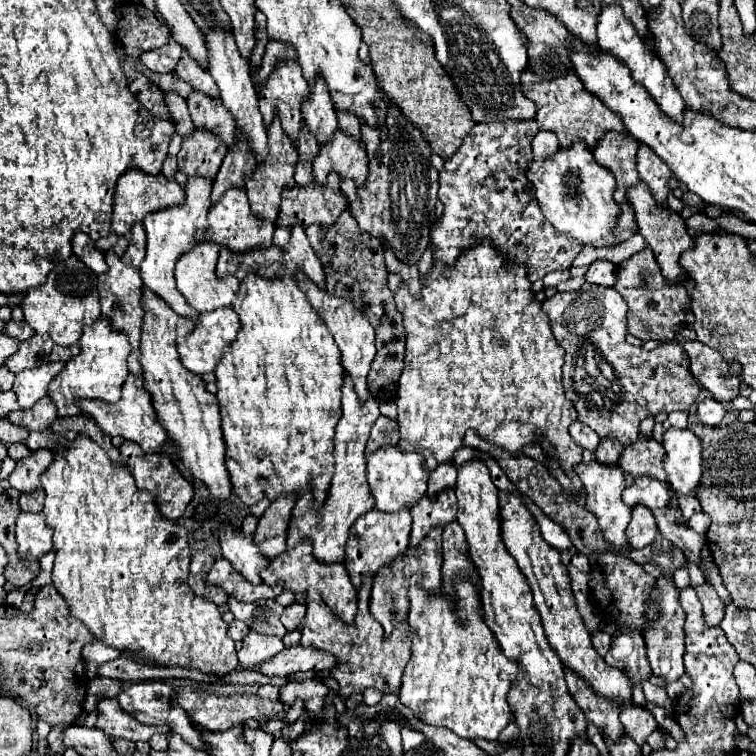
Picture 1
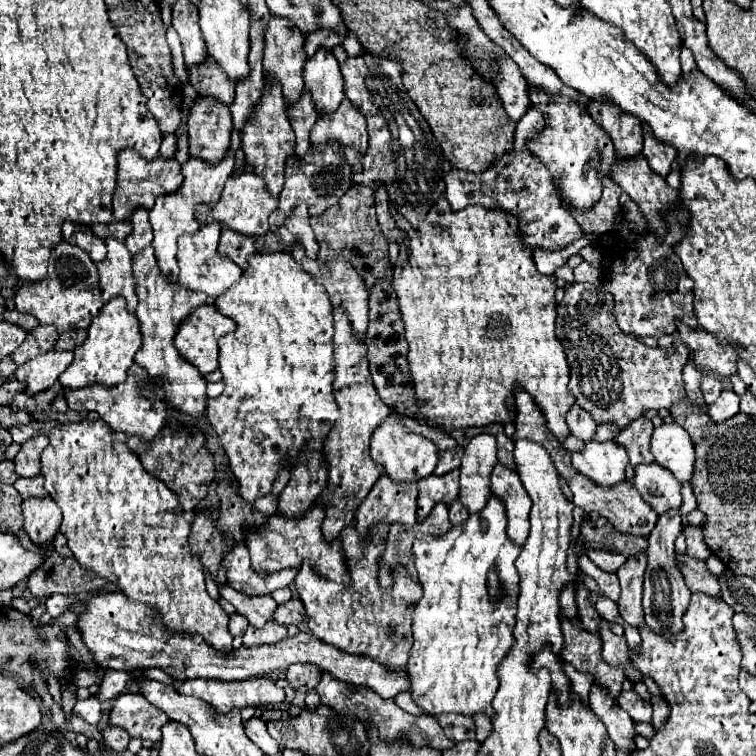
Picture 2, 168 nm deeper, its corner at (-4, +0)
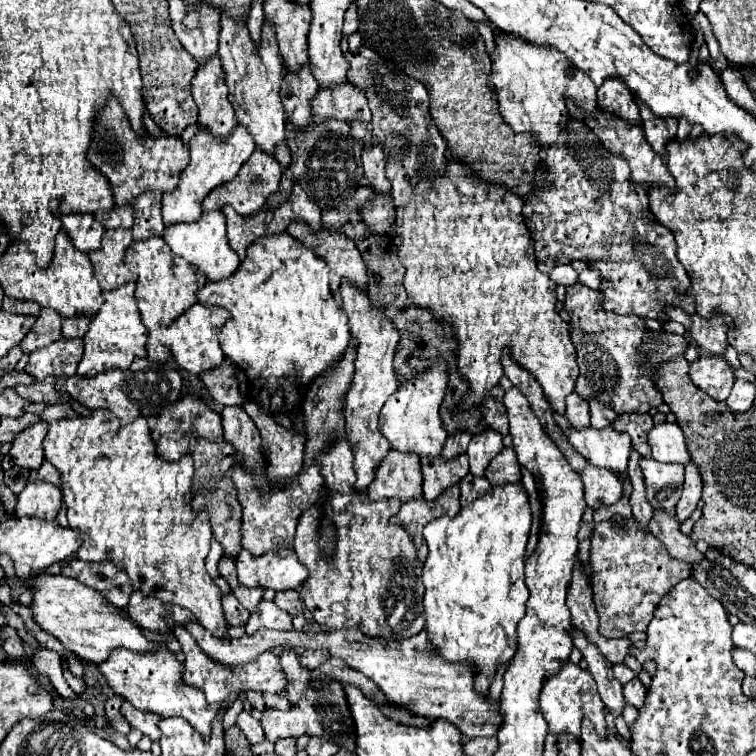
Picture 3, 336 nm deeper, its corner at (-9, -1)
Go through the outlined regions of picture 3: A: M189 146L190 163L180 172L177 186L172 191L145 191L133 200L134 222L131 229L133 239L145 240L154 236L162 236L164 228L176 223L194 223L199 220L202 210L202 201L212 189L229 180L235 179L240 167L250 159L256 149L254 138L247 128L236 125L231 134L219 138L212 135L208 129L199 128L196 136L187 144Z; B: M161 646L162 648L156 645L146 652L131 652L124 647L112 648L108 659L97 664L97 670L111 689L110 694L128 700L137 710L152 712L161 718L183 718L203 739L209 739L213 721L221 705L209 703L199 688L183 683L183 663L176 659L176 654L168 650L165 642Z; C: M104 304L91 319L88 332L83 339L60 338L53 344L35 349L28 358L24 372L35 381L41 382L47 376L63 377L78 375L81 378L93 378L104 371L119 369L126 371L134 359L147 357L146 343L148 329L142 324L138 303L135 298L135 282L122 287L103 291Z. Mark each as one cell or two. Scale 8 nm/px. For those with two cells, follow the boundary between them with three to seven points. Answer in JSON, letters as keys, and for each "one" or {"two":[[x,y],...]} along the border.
{"A":{"two":[[163,193],[160,211],[162,222],[165,226]]},"B":"one","C":{"two":[[83,339],[82,355],[76,368],[77,374]]}}

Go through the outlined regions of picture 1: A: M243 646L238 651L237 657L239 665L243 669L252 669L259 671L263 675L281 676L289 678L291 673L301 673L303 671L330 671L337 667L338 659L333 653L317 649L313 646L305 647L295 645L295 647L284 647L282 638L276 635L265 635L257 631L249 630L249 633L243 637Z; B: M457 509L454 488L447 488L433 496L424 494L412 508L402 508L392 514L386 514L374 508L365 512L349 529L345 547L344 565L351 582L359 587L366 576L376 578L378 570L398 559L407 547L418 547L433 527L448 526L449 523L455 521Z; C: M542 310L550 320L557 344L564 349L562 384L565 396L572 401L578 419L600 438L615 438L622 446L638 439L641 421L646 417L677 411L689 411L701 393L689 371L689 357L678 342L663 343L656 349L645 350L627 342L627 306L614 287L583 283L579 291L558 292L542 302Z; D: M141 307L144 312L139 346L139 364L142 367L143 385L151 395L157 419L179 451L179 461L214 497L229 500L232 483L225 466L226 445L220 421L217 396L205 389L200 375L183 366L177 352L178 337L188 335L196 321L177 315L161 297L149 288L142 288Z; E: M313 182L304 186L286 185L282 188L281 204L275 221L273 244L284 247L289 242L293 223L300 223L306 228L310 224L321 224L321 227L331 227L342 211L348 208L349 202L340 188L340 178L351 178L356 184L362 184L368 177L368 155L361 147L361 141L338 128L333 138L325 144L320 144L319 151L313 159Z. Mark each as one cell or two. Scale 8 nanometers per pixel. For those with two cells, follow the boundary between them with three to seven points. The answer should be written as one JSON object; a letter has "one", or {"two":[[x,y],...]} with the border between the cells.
{"A":{"two":[[284,647],[259,662],[252,669]]},"B":{"two":[[410,508],[411,527],[408,543],[410,545]]},"C":"one","D":"one","E":{"two":[[340,177],[334,171],[331,171],[325,177],[323,183],[313,181]]}}

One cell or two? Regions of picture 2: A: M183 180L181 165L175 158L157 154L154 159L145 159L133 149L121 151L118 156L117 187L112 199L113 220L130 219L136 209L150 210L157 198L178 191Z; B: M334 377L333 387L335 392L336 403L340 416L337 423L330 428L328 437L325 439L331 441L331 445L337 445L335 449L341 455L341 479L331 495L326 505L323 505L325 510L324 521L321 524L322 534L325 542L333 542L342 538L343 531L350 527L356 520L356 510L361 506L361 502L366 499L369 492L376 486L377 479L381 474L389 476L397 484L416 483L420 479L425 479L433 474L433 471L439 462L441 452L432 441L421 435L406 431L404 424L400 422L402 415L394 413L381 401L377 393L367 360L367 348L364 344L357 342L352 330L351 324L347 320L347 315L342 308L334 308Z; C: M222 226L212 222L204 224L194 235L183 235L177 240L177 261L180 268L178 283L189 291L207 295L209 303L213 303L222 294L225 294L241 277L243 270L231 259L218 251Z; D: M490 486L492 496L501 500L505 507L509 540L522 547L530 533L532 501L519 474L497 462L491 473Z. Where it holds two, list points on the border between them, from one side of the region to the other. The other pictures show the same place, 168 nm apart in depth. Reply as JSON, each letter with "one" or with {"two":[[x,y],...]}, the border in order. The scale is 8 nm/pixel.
{"A":"one","B":{"two":[[392,412],[373,430],[369,437],[369,454],[372,460],[381,467],[383,473]]},"C":"one","D":"one"}

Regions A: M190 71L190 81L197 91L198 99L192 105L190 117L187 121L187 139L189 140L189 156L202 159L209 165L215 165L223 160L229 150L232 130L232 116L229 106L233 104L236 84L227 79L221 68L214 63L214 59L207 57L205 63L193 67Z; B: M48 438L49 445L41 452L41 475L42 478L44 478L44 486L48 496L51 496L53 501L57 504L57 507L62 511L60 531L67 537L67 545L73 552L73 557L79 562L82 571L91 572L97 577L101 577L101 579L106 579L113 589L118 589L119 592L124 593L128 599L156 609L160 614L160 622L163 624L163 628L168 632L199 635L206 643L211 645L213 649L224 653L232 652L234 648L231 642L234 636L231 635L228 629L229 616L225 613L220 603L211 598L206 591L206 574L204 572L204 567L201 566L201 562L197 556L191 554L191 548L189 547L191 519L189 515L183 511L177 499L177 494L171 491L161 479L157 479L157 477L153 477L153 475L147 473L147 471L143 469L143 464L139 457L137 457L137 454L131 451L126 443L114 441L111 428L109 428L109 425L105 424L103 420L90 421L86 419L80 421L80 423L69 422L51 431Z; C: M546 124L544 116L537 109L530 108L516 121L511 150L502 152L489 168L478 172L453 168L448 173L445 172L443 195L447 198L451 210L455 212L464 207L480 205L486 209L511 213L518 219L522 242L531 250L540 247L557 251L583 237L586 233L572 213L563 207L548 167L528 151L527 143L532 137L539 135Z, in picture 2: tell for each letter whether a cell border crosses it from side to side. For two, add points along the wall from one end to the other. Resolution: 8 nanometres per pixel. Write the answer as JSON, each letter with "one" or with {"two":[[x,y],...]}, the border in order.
{"A":{"two":[[198,97],[211,96],[228,106]]},"B":"one","C":"one"}

